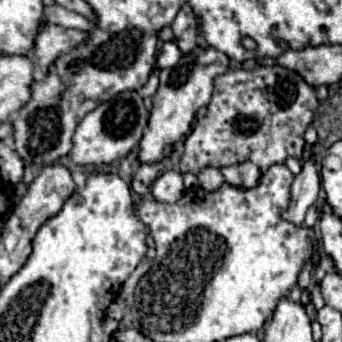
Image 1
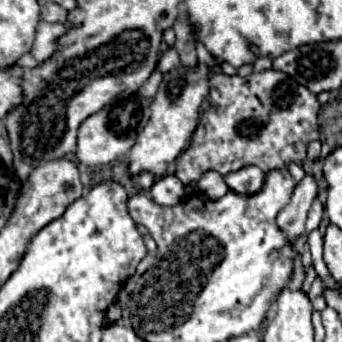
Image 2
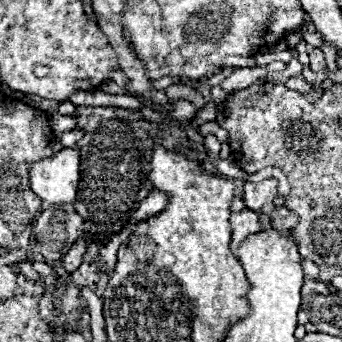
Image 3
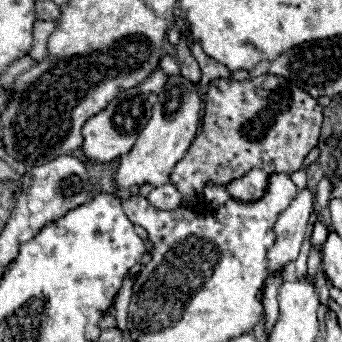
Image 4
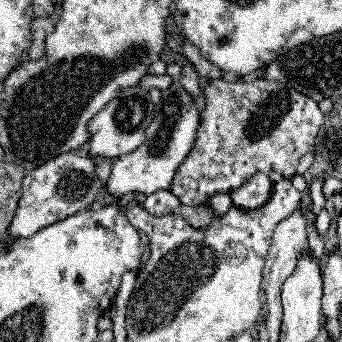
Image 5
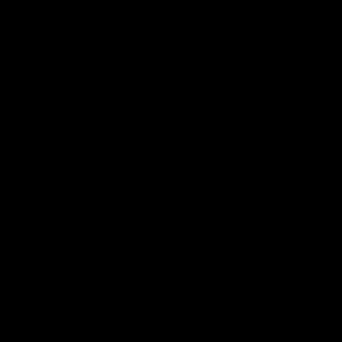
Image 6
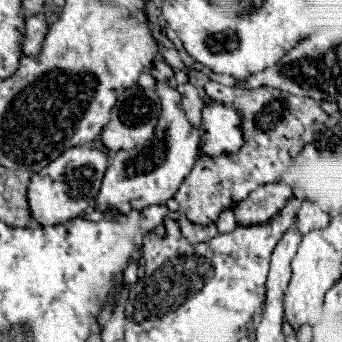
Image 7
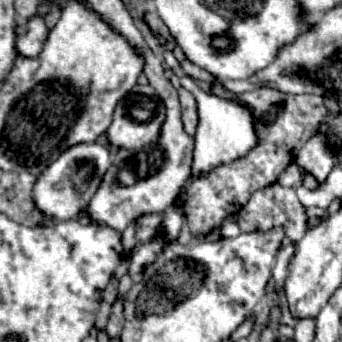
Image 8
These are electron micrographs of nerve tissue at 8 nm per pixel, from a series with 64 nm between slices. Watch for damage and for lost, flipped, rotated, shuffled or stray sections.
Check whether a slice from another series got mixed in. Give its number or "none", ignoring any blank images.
3

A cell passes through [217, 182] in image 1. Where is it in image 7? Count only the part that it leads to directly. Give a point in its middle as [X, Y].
[226, 224]

